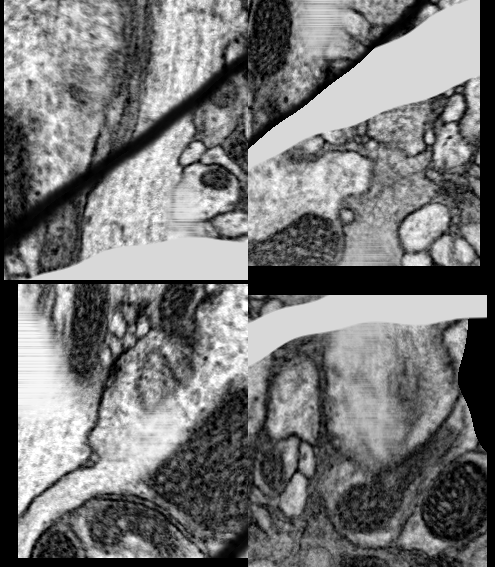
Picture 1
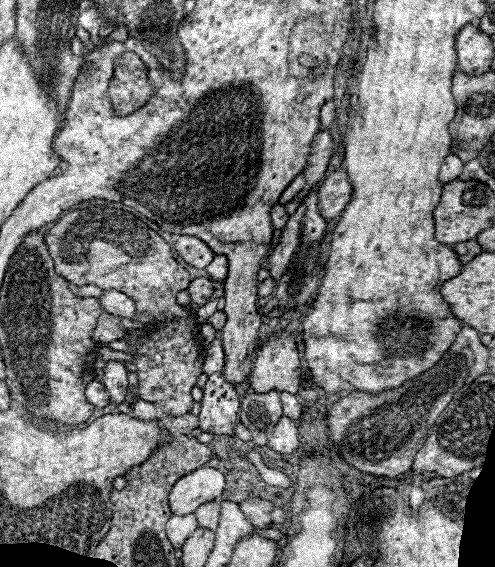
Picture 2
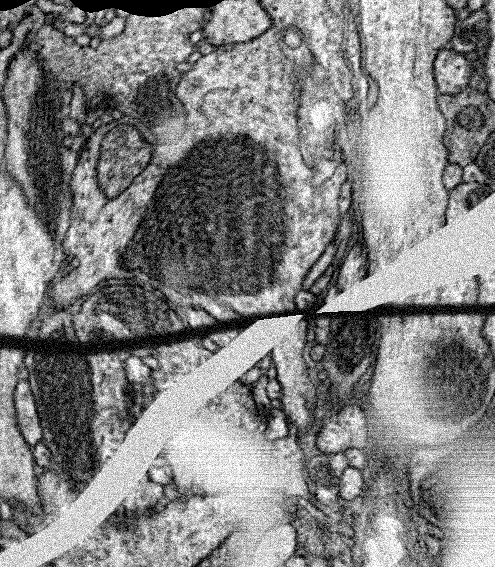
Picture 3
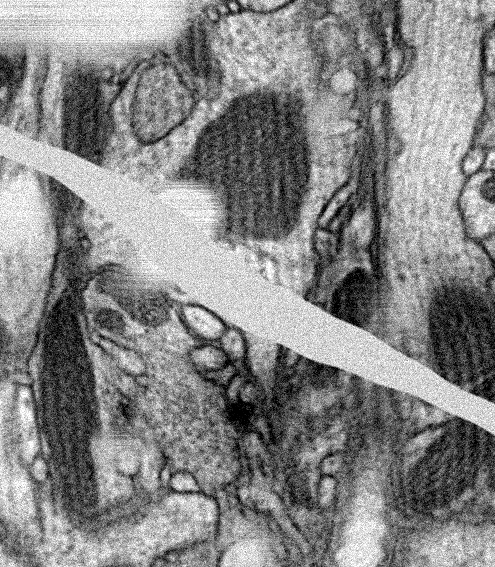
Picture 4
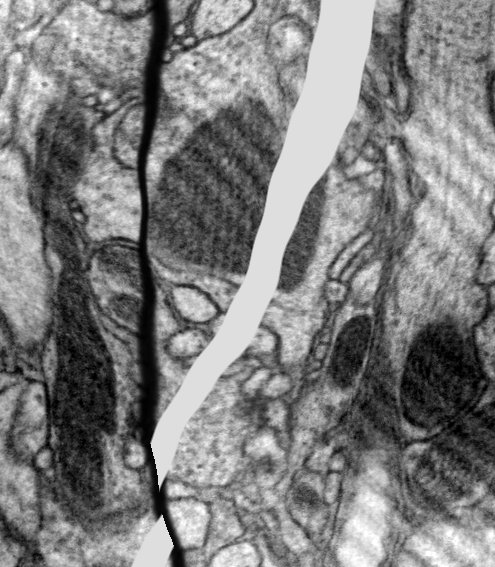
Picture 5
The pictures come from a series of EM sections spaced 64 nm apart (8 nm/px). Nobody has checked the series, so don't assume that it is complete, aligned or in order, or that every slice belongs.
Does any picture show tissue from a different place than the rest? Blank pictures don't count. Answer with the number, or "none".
none

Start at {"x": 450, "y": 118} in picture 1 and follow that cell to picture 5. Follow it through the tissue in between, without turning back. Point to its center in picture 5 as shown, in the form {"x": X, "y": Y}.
{"x": 269, "y": 457}

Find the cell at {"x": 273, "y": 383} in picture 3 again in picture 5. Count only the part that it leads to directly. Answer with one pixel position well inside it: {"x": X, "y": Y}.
{"x": 282, "y": 384}

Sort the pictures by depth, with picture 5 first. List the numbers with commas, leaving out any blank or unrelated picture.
5, 4, 3, 2, 1

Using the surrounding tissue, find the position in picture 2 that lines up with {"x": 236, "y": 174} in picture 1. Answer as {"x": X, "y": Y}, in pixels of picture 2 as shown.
{"x": 493, "y": 190}

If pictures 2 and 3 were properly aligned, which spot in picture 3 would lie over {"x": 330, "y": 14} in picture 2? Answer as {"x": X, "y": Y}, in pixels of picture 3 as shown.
{"x": 332, "y": 82}

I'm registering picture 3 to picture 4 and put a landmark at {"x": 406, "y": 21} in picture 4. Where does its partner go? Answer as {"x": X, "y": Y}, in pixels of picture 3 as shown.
{"x": 368, "y": 51}

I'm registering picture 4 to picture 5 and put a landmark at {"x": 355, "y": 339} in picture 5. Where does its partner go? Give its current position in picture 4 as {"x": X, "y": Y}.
{"x": 356, "y": 298}

